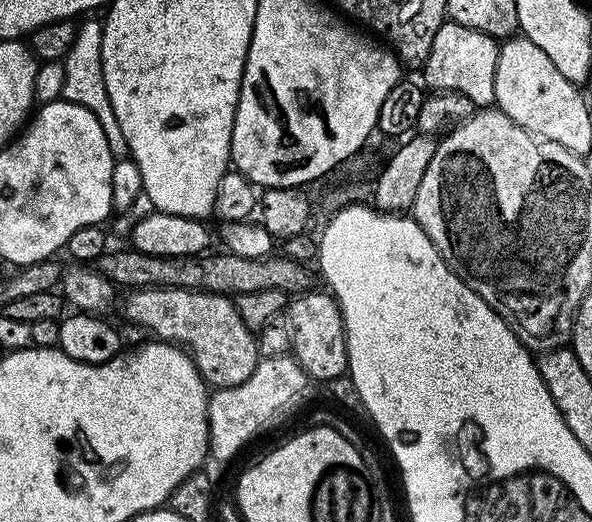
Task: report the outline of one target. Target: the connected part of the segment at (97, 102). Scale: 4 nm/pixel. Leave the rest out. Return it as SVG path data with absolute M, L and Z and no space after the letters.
M88 17L77 26L74 45L70 45L70 53L62 60L66 81L62 81L62 99L65 103L82 105L98 117L98 125L102 125L102 133L106 133L106 145L110 145L113 160L129 158L126 136L118 126L118 117L114 117L114 105L110 105L110 97L106 93L106 81L102 73L102 33L103 22L99 18Z

